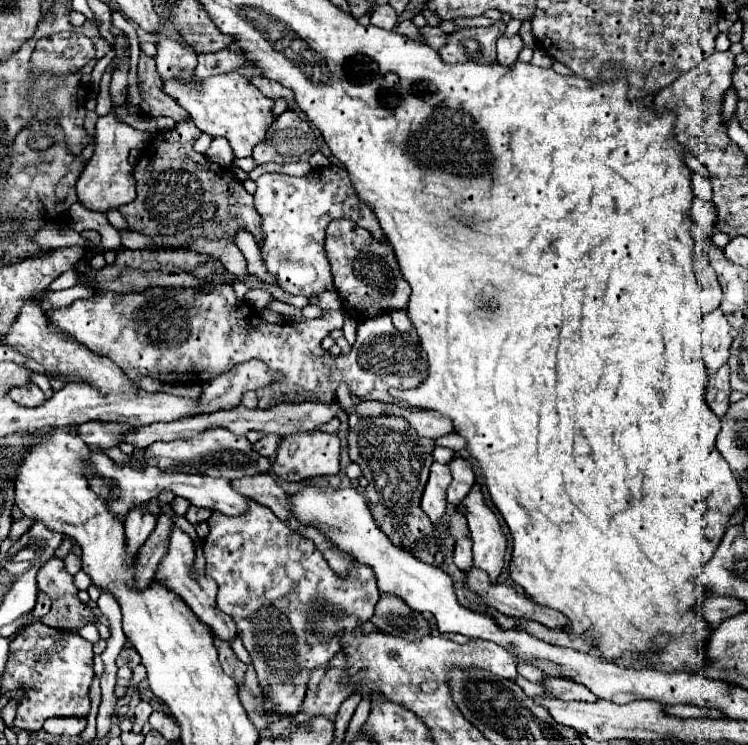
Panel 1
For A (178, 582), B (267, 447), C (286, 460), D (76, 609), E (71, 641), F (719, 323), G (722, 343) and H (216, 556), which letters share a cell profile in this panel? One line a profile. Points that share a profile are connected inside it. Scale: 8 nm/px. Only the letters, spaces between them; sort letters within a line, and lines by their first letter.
A
B
C
D
E
F G
H

